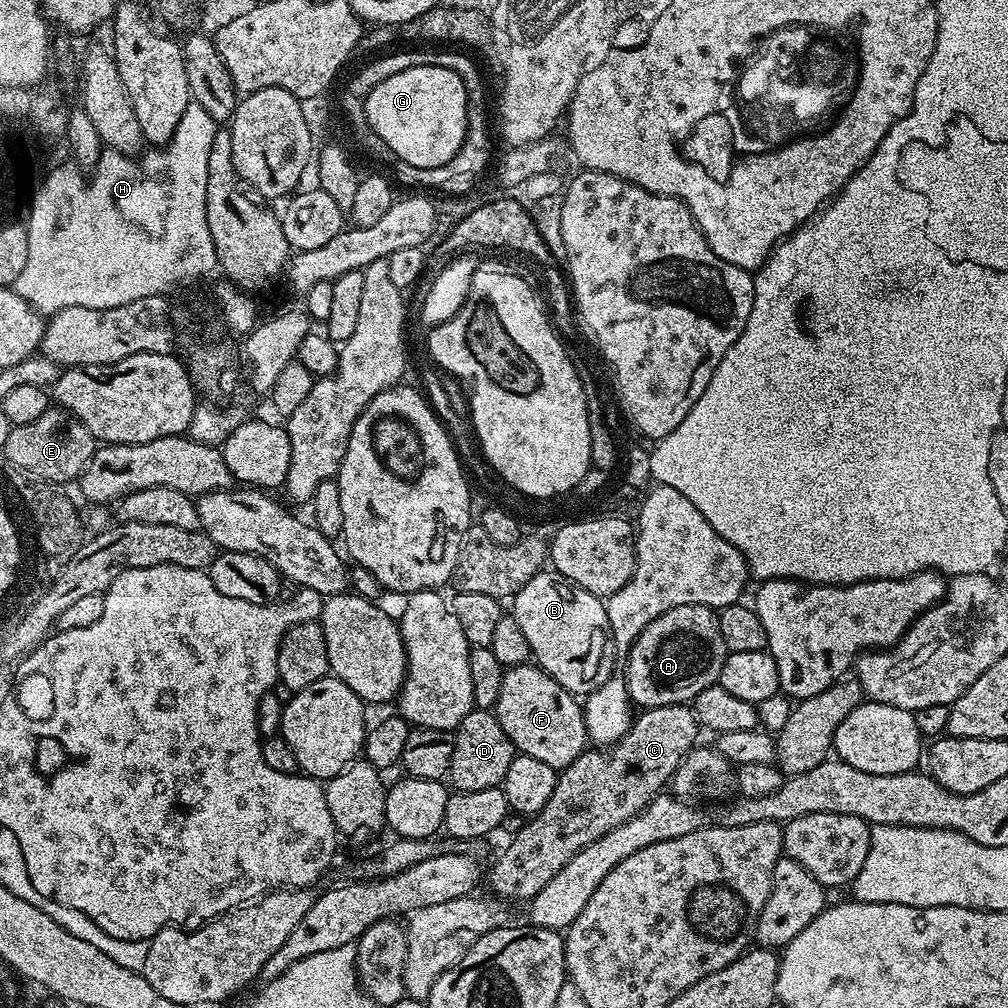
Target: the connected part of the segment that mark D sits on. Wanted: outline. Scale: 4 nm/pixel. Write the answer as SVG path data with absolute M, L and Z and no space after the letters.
M473 710L454 729L454 754L450 758L447 779L452 780L451 787L457 792L501 787L506 770L510 770L510 762L517 755L516 747L510 742L506 730L502 730L495 711Z

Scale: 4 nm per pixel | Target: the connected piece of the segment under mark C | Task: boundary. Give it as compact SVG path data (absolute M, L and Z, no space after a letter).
M688 704L645 708L633 719L628 733L607 751L585 750L557 775L550 802L507 841L508 849L493 862L489 872L487 869L486 884L505 902L531 901L574 854L641 812L665 791L686 757L697 747L696 732L696 715Z

